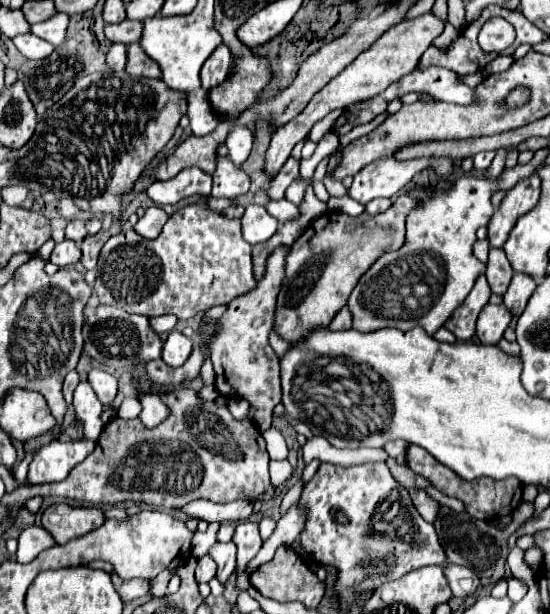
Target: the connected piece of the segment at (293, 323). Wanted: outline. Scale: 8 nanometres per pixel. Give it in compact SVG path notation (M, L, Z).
M400 195L386 213L374 217L368 213L350 217L338 211L320 215L296 239L290 255L286 257L286 277L278 295L274 331L290 345L296 345L296 341L304 339L304 333L312 333L312 329L318 327L328 327L334 315L346 305L362 273L368 271L384 253L404 245L404 221L414 205L416 201L412 201L408 195Z

